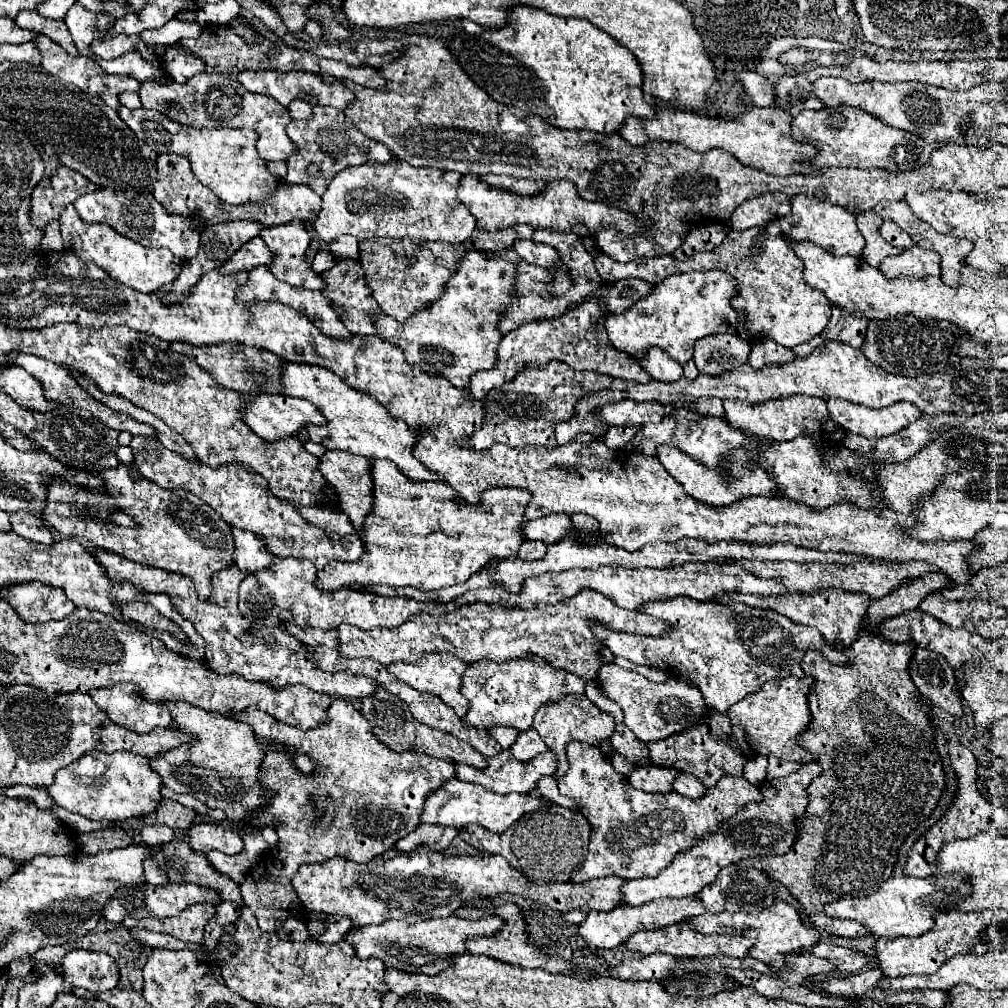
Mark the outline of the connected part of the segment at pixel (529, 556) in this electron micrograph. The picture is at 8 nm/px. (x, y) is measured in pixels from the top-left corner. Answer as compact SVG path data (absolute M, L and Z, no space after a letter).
M524 541L520 545L518 557L526 559L526 561L536 561L536 559L542 559L544 553L546 553L546 543L542 543L542 541Z

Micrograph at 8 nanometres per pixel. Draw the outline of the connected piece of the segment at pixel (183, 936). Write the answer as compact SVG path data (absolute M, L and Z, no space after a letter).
M196 903L186 907L178 917L170 919L158 919L158 917L146 917L146 919L126 919L122 921L126 927L144 927L156 933L168 933L180 941L186 943L200 943L204 925L214 915L214 907L210 903Z

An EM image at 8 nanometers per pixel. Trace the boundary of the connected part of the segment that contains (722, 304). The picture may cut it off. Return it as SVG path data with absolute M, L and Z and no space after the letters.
M690 271L670 275L656 283L652 291L620 315L608 315L606 331L612 345L634 357L642 357L648 347L662 347L680 365L692 357L694 343L706 335L730 333L752 343L752 333L742 311L732 307L736 297L736 279L726 271Z

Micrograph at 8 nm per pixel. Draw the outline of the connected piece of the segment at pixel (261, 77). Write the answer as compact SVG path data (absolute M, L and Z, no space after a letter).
M270 69L270 71L242 71L242 73L238 75L238 81L240 81L248 91L252 91L252 93L262 93L262 95L270 95L270 97L274 97L278 103L282 103L284 107L288 107L292 99L302 97L304 101L310 101L312 105L318 105L318 103L320 103L320 105L332 105L332 107L336 107L336 109L342 111L344 105L348 105L348 103L354 99L354 95L352 95L348 89L342 89L340 85L326 85L326 83L322 83L320 75L302 73L302 71L288 71L288 73L284 73L284 71L274 71L274 69Z

